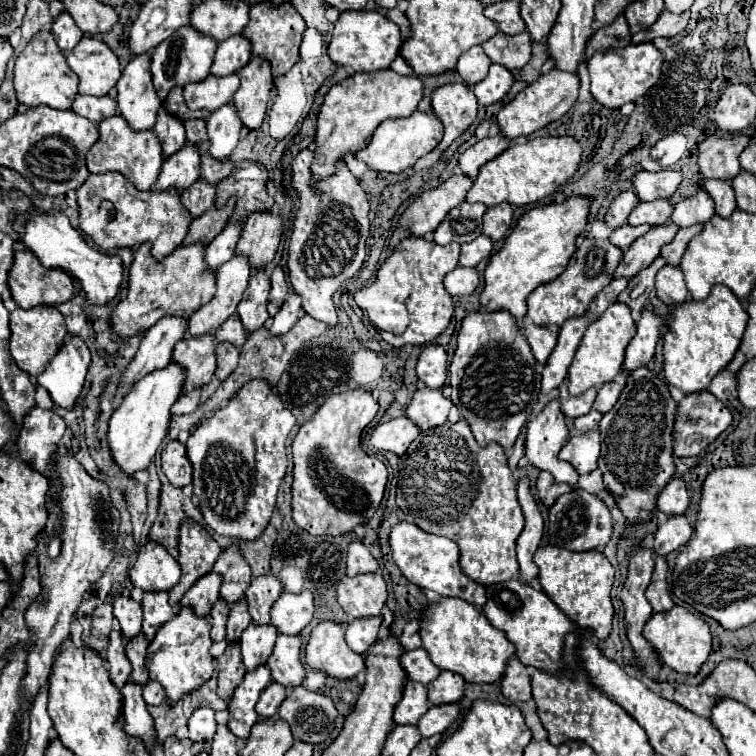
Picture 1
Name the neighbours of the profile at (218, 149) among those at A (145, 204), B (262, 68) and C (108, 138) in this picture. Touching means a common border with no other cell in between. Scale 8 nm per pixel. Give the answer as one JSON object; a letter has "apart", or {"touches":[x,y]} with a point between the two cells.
{"A":"apart","B":{"touches":[237,114]},"C":"apart"}

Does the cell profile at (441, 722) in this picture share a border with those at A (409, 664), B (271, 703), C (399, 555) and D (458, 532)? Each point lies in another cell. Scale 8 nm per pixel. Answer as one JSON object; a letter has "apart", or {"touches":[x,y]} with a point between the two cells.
{"A":"apart","B":"apart","C":"apart","D":"apart"}

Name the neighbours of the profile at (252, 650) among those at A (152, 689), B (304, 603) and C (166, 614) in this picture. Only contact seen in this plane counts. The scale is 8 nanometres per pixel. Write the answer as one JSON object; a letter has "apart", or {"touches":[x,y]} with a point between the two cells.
{"A":"apart","B":{"touches":[274,628]},"C":"apart"}

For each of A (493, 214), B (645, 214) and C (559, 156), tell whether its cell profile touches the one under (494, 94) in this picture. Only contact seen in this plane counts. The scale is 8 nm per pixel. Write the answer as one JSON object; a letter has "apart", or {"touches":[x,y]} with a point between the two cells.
{"A":"apart","B":"apart","C":"apart"}

